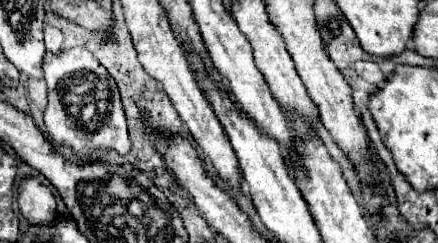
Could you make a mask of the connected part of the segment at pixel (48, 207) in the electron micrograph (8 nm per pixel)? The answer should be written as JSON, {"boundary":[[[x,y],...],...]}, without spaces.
{"boundary":[[[27,176],[19,182],[17,188],[17,204],[21,214],[35,224],[53,224],[57,210],[55,198],[47,186],[43,186],[37,178]]]}

